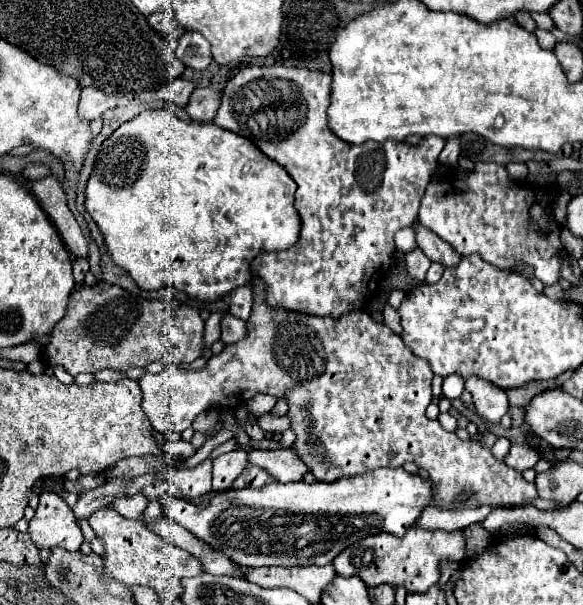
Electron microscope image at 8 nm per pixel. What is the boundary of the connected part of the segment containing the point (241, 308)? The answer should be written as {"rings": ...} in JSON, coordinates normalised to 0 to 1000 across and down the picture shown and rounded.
{"rings":[[[417,471],[403,481],[396,481],[393,517],[424,531],[431,524],[431,514],[434,514],[434,478],[431,478],[431,471]]]}

